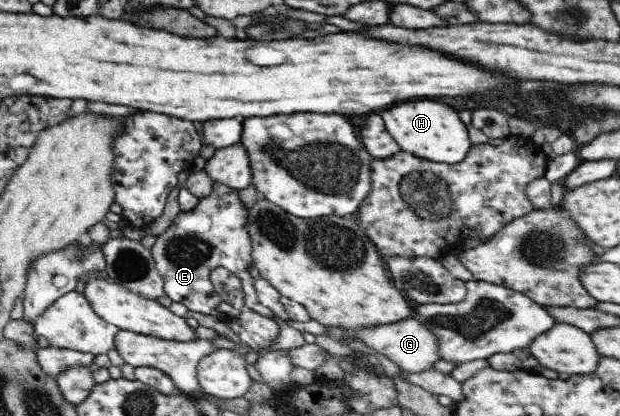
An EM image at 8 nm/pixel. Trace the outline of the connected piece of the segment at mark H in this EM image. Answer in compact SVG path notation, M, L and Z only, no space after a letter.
M414 101L380 111L380 115L384 117L386 129L400 143L400 147L424 159L455 164L462 161L473 146L469 139L468 127L458 117L458 111L452 109L450 105L436 101Z

